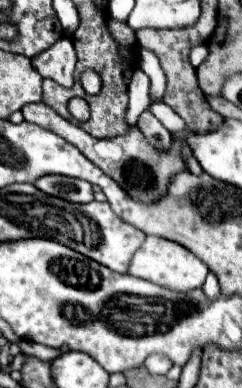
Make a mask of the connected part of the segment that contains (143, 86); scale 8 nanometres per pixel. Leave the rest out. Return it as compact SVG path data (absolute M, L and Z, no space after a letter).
M136 70L134 76L132 76L132 82L128 86L128 96L130 96L130 106L126 110L126 122L128 124L136 124L140 114L152 104L150 100L150 78L142 72L142 70Z

